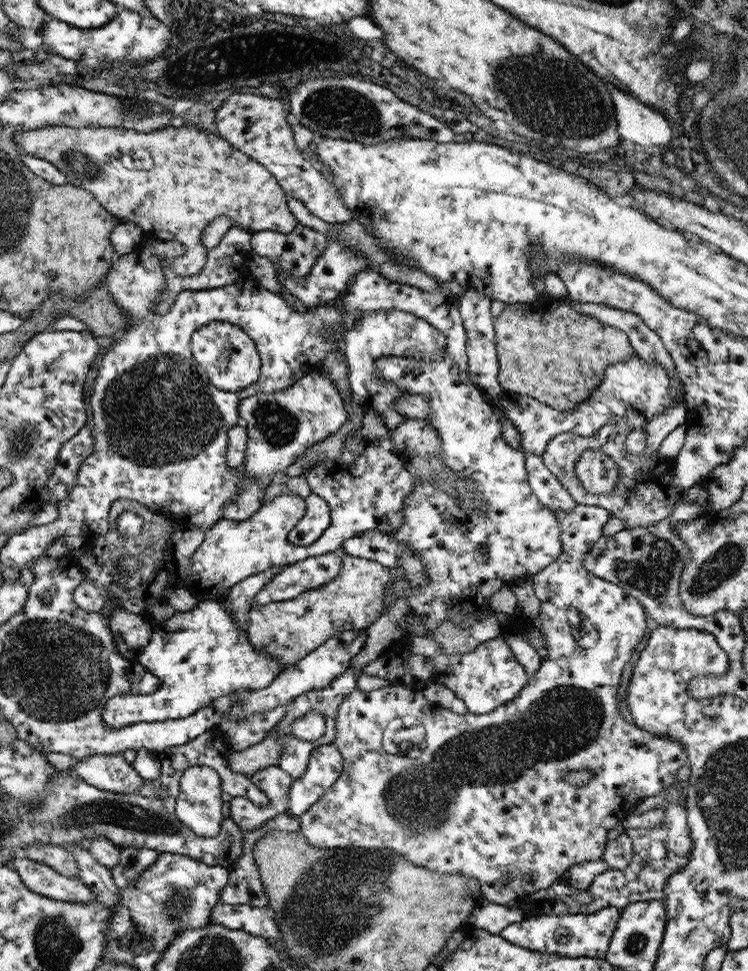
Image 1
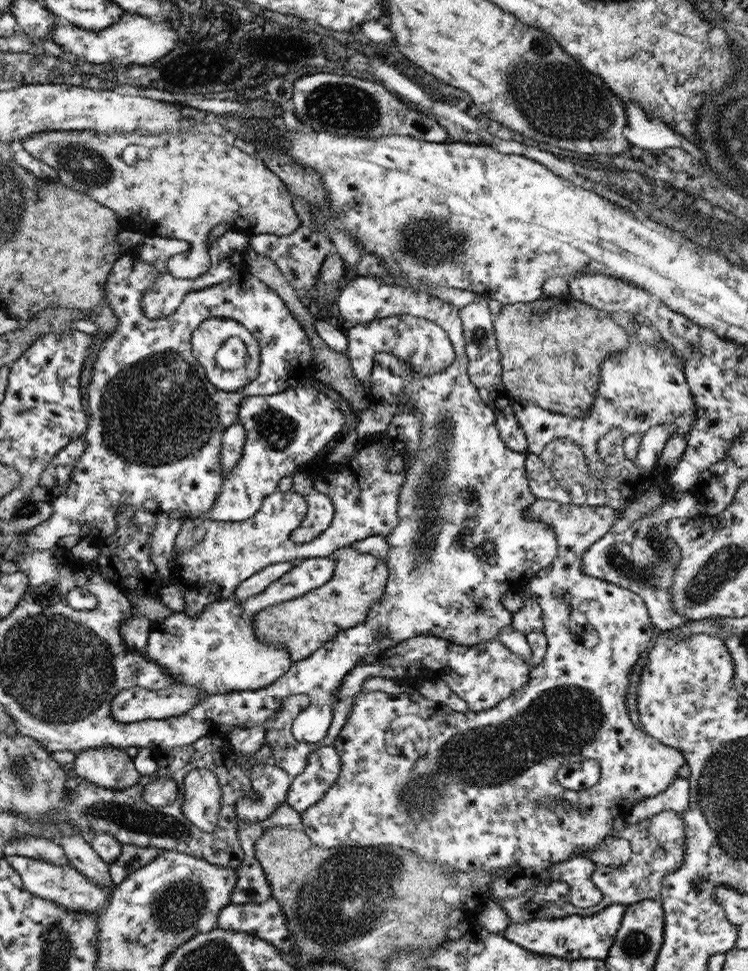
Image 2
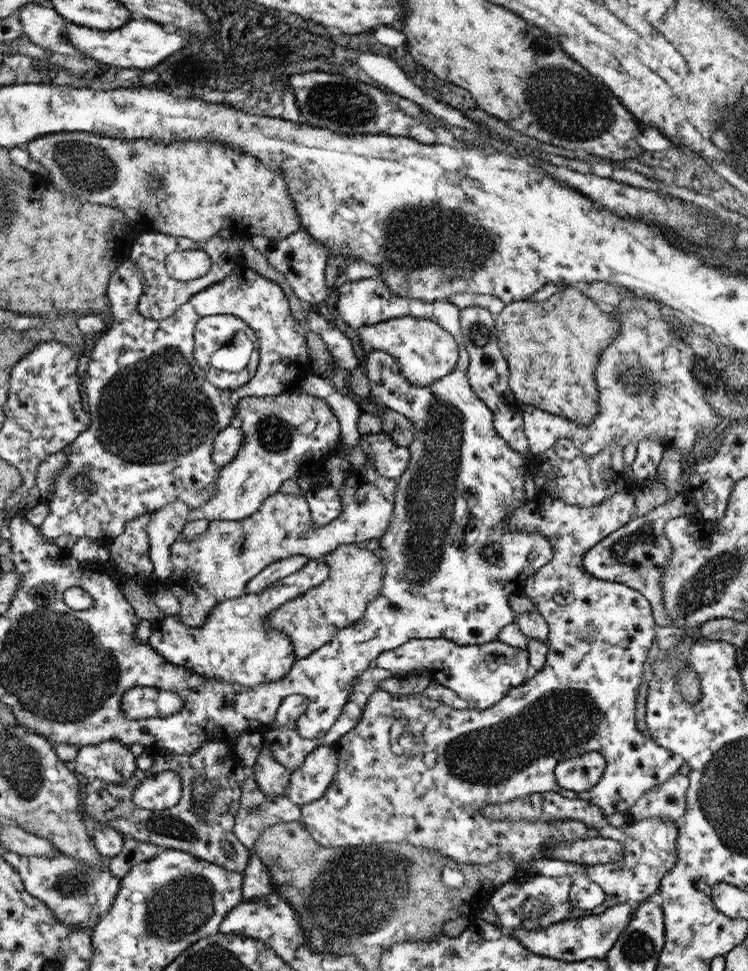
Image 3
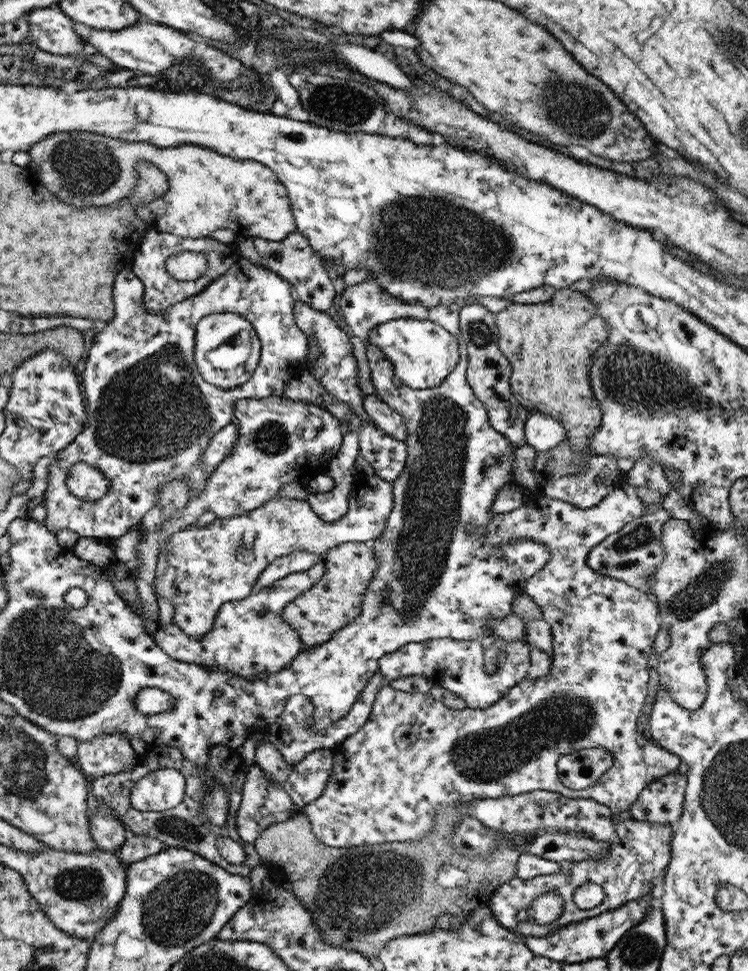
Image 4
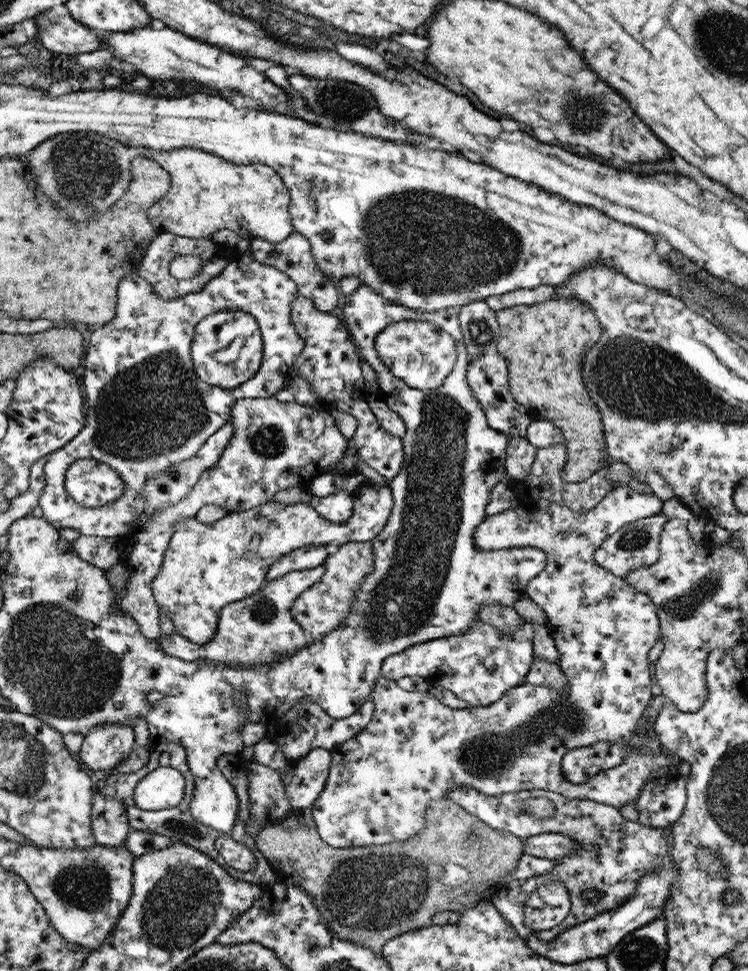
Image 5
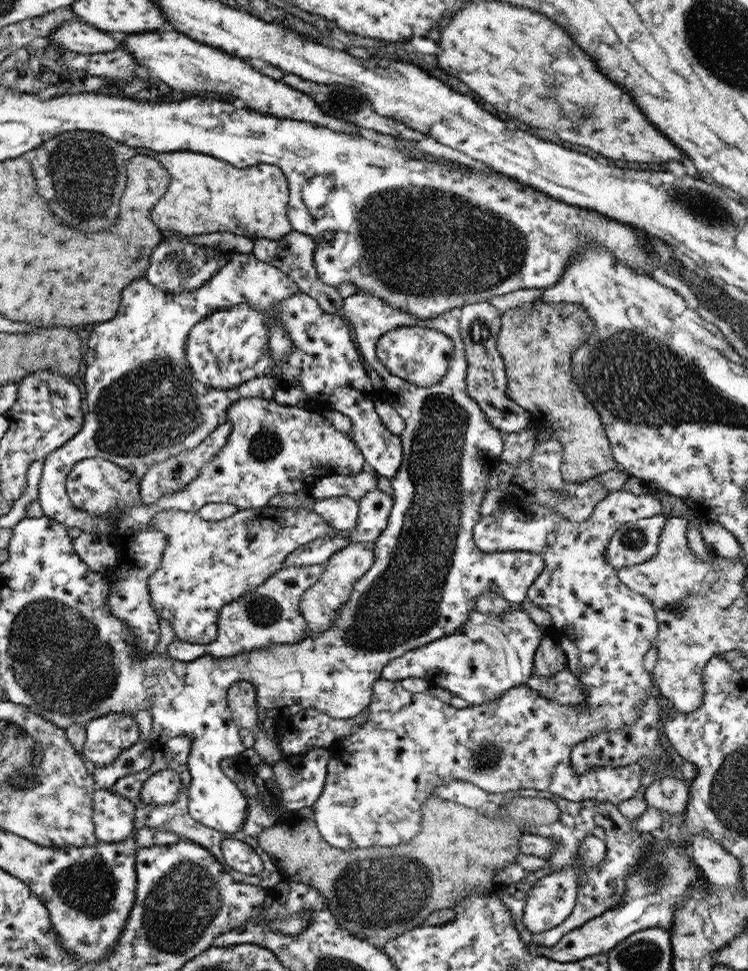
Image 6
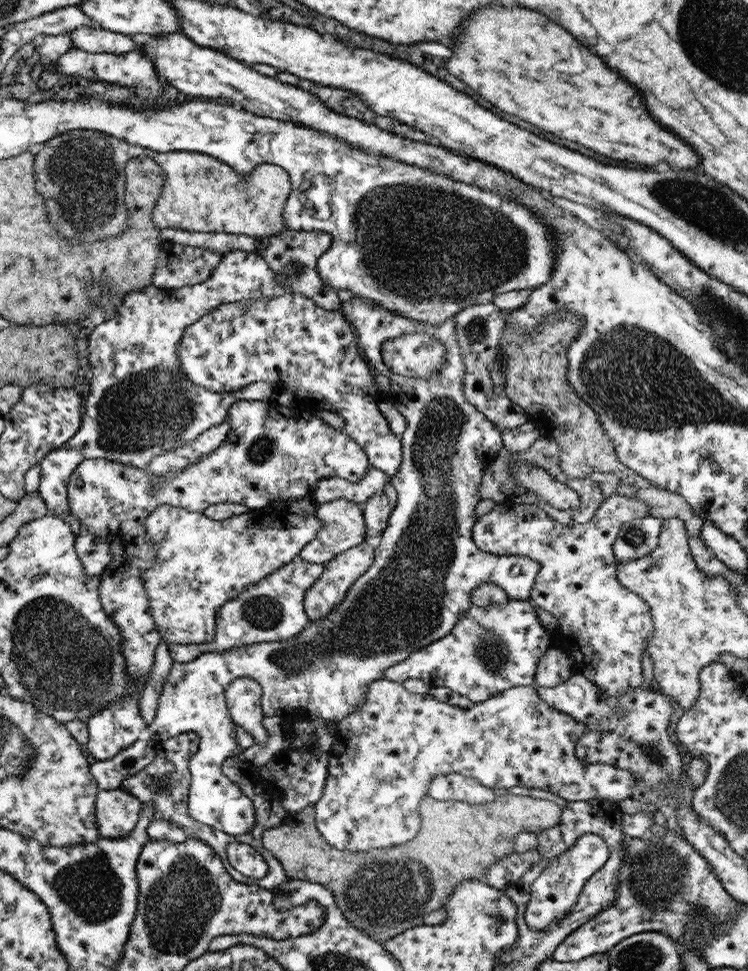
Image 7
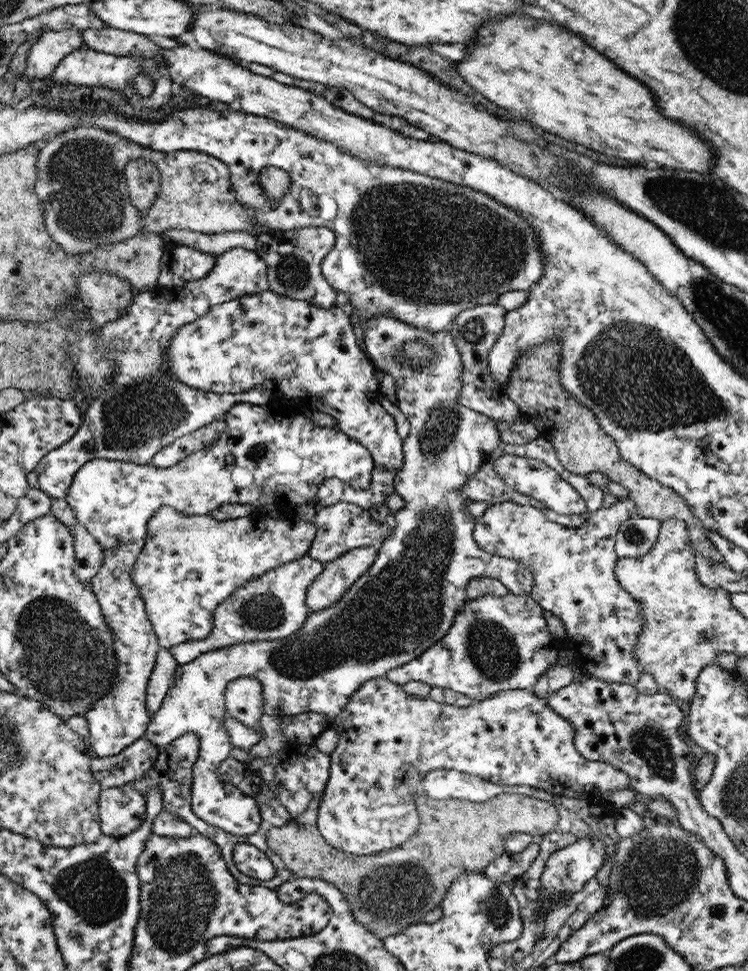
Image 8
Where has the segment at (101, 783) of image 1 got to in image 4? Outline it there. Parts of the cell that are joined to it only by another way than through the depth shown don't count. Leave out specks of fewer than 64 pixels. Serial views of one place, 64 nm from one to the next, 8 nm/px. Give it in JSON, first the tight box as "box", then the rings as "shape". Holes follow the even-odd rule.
{"box":[76,731,137,779],"shape":[[[121,731],[105,733],[77,744],[76,763],[91,779],[129,771],[136,766],[137,754]]]}

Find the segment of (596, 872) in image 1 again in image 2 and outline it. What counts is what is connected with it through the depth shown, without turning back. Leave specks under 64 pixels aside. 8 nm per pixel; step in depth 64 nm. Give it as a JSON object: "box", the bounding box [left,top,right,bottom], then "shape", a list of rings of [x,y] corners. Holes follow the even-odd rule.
{"box":[546,857,601,910],"shape":[[[573,857],[558,864],[551,864],[546,872],[548,878],[568,886],[569,903],[581,910],[589,910],[601,901],[599,889],[592,883],[593,862],[582,857]]]}

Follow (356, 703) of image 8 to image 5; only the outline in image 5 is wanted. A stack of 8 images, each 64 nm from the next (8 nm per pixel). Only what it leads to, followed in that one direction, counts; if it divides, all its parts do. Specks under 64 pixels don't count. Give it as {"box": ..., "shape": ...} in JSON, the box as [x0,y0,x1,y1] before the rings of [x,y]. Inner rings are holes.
{"box":[309,486,674,849],"shape":[[[624,486],[622,488],[612,488],[606,496],[603,496],[603,499],[599,503],[591,508],[591,510],[583,512],[583,514],[577,514],[577,512],[573,512],[573,510],[561,506],[561,504],[547,501],[545,503],[531,503],[531,506],[526,504],[526,506],[523,507],[519,506],[518,508],[507,509],[503,512],[486,516],[483,521],[475,527],[475,531],[473,531],[473,540],[477,548],[481,550],[497,551],[510,550],[511,548],[539,548],[539,550],[545,552],[545,566],[537,576],[533,576],[533,578],[527,582],[523,596],[530,598],[539,606],[545,613],[545,617],[547,617],[546,624],[548,626],[553,626],[551,629],[551,638],[553,639],[555,648],[559,651],[558,662],[556,664],[557,667],[559,667],[559,671],[563,672],[563,675],[567,677],[569,686],[567,686],[565,692],[563,692],[561,688],[557,690],[557,688],[531,686],[531,684],[524,683],[505,691],[499,700],[494,700],[491,704],[452,709],[447,705],[441,704],[429,691],[409,692],[399,688],[399,685],[395,684],[394,680],[387,680],[379,675],[374,682],[374,688],[370,692],[371,702],[373,702],[371,720],[363,727],[360,733],[353,735],[343,743],[333,745],[329,749],[331,756],[329,778],[327,778],[321,794],[309,807],[311,816],[313,816],[314,819],[314,826],[317,828],[318,836],[322,837],[322,840],[331,848],[345,849],[385,845],[408,840],[408,838],[414,837],[423,828],[426,807],[434,800],[436,801],[440,797],[446,796],[449,789],[461,786],[471,787],[487,796],[497,796],[505,793],[519,792],[521,790],[547,790],[571,800],[592,800],[593,802],[608,804],[609,806],[619,809],[630,800],[635,801],[638,798],[639,792],[643,786],[650,781],[651,776],[674,771],[674,757],[667,756],[660,752],[643,752],[643,746],[637,745],[637,739],[634,733],[637,720],[641,717],[641,713],[645,710],[646,706],[652,701],[651,692],[649,692],[649,690],[651,690],[651,674],[649,674],[651,667],[647,661],[647,652],[649,652],[649,648],[651,648],[660,637],[655,605],[649,600],[648,596],[628,586],[623,578],[613,575],[613,573],[607,571],[607,569],[603,569],[603,567],[597,565],[595,559],[593,559],[595,550],[601,546],[601,543],[607,536],[613,534],[613,532],[619,530],[619,528],[631,521],[639,520],[641,517],[647,518],[647,516],[659,514],[662,503],[663,502],[659,501],[654,495],[645,496],[643,494],[637,494],[635,491],[631,490],[631,488]],[[619,739],[623,739],[625,743],[631,745],[631,750],[627,750],[627,754],[625,754],[625,758],[623,758],[623,762],[621,762],[619,766],[599,771],[595,776],[587,777],[585,783],[571,783],[571,781],[565,780],[563,773],[561,773],[561,758],[563,758],[565,752],[597,741],[619,741]]]}

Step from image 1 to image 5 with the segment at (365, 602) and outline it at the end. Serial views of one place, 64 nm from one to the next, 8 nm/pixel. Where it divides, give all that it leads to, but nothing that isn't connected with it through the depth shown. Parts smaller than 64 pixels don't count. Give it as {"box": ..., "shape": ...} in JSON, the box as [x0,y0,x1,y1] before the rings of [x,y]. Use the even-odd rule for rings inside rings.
{"box":[290,541,374,641],"shape":[[[353,541],[334,546],[321,565],[325,569],[321,578],[303,591],[290,607],[291,617],[304,630],[307,641],[323,639],[323,636],[334,631],[347,618],[351,603],[355,600],[355,591],[359,590],[363,579],[374,570],[373,545],[370,541]]]}

